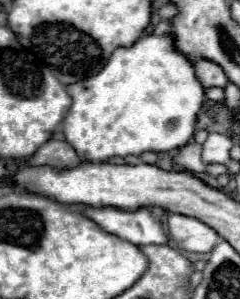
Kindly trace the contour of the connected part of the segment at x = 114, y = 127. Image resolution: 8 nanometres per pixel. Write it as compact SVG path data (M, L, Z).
M145 34L133 46L117 48L99 74L69 84L67 92L73 104L63 120L63 132L79 158L87 162L185 146L193 138L195 120L205 102L195 66L175 50L173 34Z

